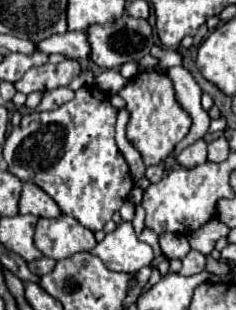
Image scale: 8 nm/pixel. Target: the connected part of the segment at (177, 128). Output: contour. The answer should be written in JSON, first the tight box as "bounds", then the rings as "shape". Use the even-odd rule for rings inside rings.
{"bounds":[119,71,191,165],"shape":[[[141,71],[127,81],[127,85],[119,91],[119,97],[125,99],[125,109],[129,111],[127,139],[141,153],[145,165],[159,165],[191,127],[189,113],[175,97],[173,81],[163,71]]]}

